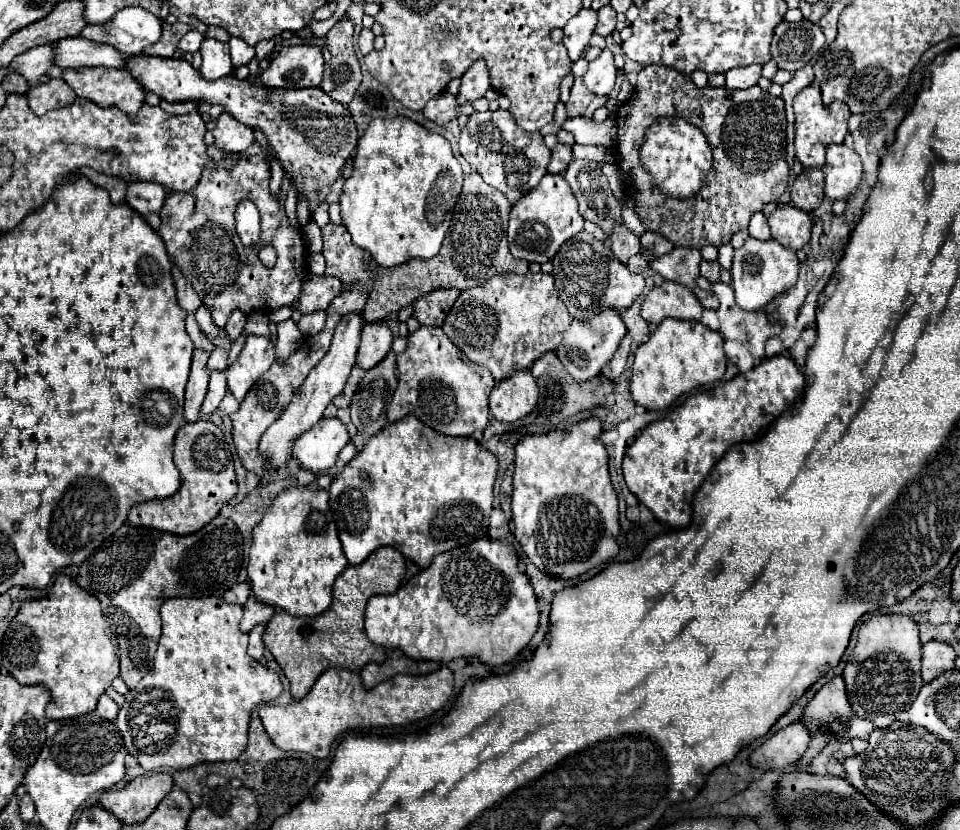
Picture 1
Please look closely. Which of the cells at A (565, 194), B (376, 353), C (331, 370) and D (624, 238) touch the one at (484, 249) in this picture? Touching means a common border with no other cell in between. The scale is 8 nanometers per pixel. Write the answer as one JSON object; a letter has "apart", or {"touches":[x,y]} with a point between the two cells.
{"A":{"touches":[507,241]},"B":{"touches":[375,321]},"C":{"touches":[363,317]},"D":"apart"}

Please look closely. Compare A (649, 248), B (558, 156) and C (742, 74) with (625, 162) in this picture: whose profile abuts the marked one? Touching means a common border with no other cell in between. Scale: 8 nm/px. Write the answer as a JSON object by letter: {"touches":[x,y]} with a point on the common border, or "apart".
{"A":{"touches":[662,235]},"B":"apart","C":{"touches":[740,88]}}

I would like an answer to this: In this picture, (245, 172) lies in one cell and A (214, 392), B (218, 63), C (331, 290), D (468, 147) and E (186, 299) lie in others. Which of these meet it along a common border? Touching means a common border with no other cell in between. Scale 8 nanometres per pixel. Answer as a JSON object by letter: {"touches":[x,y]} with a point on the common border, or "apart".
{"A":"apart","B":"apart","C":{"touches":[301,286]},"D":"apart","E":{"touches":[188,282]}}

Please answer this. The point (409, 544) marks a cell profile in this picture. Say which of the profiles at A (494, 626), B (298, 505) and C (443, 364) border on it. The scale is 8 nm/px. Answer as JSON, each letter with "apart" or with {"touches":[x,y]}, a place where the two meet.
{"A":{"touches":[453,548]},"B":{"touches":[337,527]},"C":{"touches":[431,427]}}

